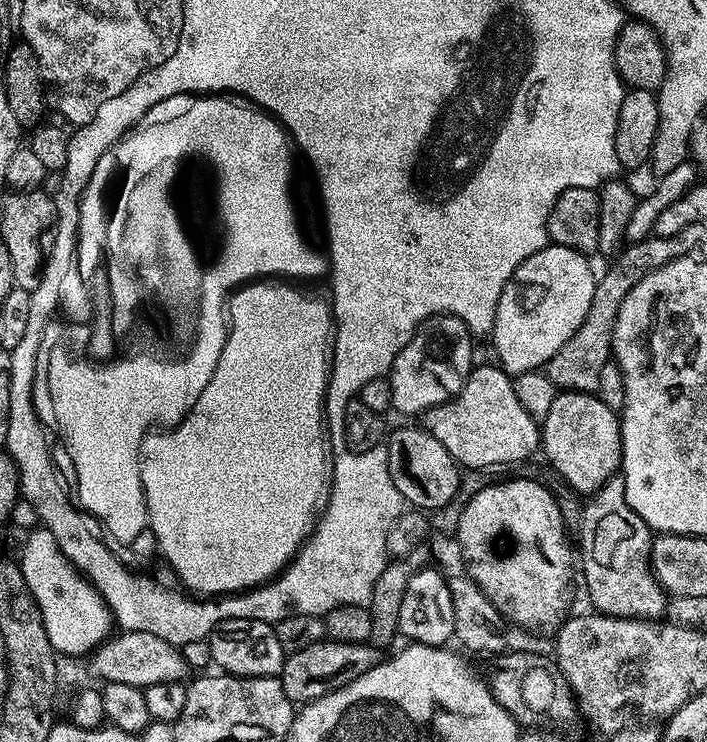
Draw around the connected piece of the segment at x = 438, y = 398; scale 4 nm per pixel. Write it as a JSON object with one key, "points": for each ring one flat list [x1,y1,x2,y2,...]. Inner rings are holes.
{"points":[[433,316,414,335,394,358,392,370,387,377,392,387,392,407,398,413,412,416,423,414,456,399,464,389,473,370,472,343,474,337,457,316]]}

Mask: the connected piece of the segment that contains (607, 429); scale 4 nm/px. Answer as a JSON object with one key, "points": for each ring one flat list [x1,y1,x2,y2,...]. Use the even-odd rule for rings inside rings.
{"points":[[557,391,550,414,542,421,542,456,576,492,597,492,622,468,620,416,591,392]]}

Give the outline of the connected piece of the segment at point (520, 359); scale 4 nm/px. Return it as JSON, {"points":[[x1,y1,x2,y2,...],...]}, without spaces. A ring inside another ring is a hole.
{"points":[[549,243,547,248,530,254,526,262,516,267,510,282,506,282,502,290,502,298,498,298,498,310,490,333,490,341,496,347,495,359,505,372,517,377,524,372,543,369,548,359,558,354,558,350,562,350,562,346,566,346,570,338,574,338,578,326,586,322,598,279,597,273,592,273,588,262,589,257,576,249]]}

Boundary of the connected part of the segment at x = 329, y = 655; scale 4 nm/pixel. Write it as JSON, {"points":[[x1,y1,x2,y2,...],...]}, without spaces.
{"points":[[325,638,297,652,287,653,279,674,282,690,286,690,286,698,290,698,293,705,309,704,369,672,382,659,381,653,375,651,379,652,371,643,351,644]]}

